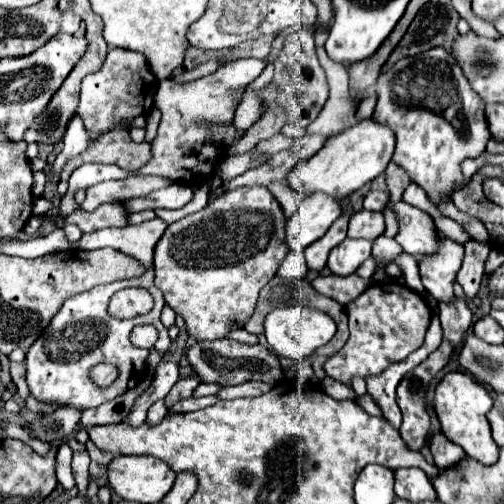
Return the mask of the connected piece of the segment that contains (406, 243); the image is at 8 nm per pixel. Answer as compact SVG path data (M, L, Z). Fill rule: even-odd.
M388 202L386 208L390 208L398 216L398 234L394 236L394 240L404 248L404 252L418 256L434 252L438 248L436 226L426 212L406 202Z

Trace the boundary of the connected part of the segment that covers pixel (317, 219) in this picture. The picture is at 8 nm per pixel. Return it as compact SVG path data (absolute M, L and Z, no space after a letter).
M326 194L306 196L300 210L286 222L286 242L290 250L304 252L312 242L322 238L332 222L342 214L342 204Z

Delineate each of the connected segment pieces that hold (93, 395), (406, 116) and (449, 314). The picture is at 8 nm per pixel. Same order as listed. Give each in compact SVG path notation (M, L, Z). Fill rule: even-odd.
M148 268L142 276L112 282L112 284L102 284L88 292L68 298L62 304L62 308L56 312L56 316L50 320L48 328L40 334L40 340L36 340L26 354L26 368L28 368L26 380L28 380L28 388L32 396L40 402L58 400L62 404L86 410L86 408L100 406L102 402L120 396L128 388L134 388L140 380L148 376L146 358L150 350L142 350L134 346L130 342L130 332L134 326L144 326L144 324L154 326L158 330L158 340L154 348L160 352L166 352L172 340L168 336L166 326L160 322L162 308L164 308L164 298L162 298L162 292L154 286L154 268ZM130 286L148 288L150 294L154 296L154 308L144 316L136 316L130 320L118 320L108 314L108 302L118 290L130 288ZM100 362L116 364L120 370L120 376L116 378L116 382L106 390L100 390L98 386L94 386L88 376L90 368Z
M432 48L420 56L408 56L398 60L390 70L382 72L376 80L376 110L374 120L392 128L396 136L396 148L392 162L404 168L414 184L418 184L430 198L430 202L440 208L440 204L452 200L452 194L464 180L460 164L466 158L478 158L488 144L488 124L484 120L484 102L476 98L468 80L452 60L450 52L444 48Z
M454 296L448 304L440 304L440 322L444 328L444 338L452 340L452 346L458 348L472 324L472 312L468 310L466 300Z

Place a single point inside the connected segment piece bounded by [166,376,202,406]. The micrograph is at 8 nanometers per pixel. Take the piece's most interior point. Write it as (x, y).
(185, 387)

